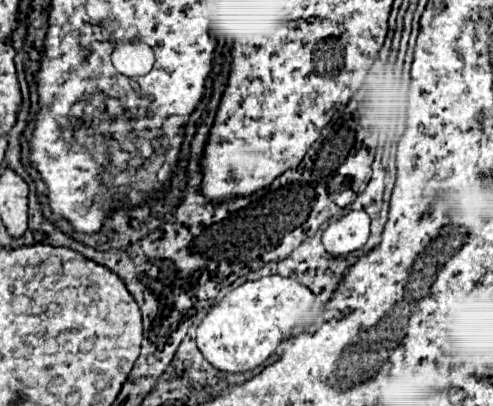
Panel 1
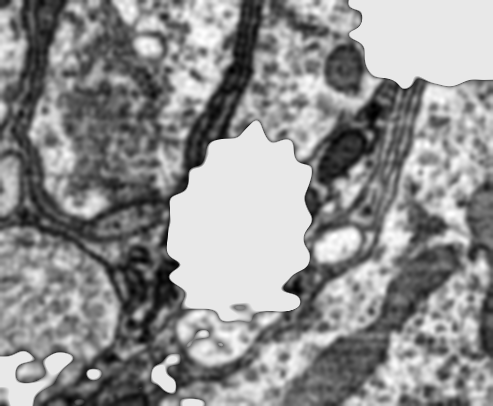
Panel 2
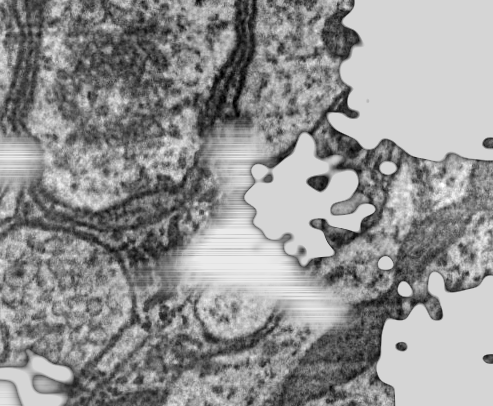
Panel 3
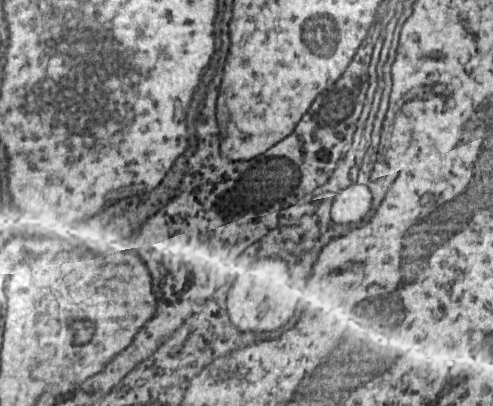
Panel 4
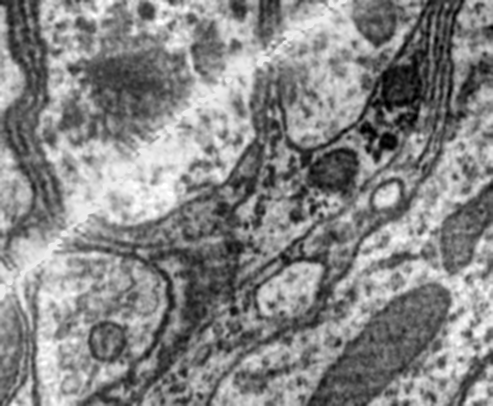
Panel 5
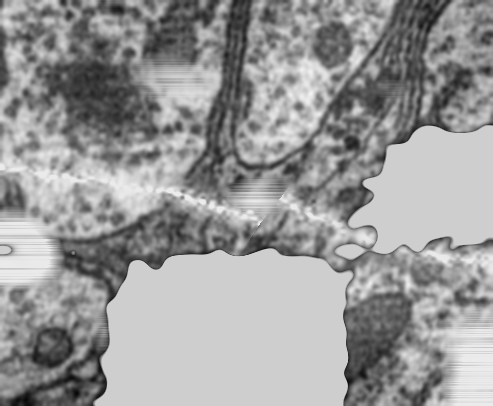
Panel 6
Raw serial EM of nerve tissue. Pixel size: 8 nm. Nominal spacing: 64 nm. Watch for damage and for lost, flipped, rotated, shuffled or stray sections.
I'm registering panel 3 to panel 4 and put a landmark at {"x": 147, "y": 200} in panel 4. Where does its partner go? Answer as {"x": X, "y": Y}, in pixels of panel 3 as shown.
{"x": 173, "y": 199}

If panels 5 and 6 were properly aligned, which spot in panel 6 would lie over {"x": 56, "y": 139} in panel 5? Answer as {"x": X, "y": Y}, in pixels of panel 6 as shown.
{"x": 16, "y": 130}

